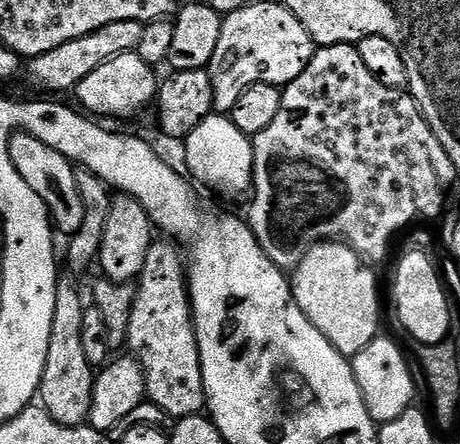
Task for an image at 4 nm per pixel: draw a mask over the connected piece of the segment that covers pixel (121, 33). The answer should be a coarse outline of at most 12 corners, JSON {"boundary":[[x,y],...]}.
{"boundary":[[114,21],[27,64],[48,91],[75,92],[98,65],[136,50],[145,24]]}

